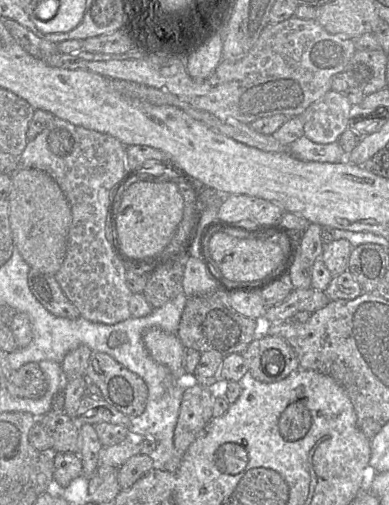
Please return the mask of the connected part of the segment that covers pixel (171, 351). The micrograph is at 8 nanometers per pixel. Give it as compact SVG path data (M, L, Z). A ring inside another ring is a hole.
M151 328L143 332L142 338L151 357L156 362L166 366L178 384L185 389L189 383L184 368L186 348L177 334Z

